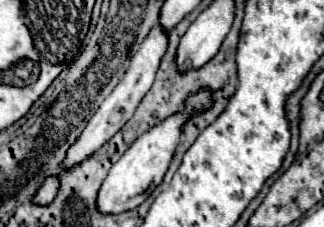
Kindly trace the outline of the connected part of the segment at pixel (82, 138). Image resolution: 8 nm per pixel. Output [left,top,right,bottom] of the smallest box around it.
[61,25,167,171]

